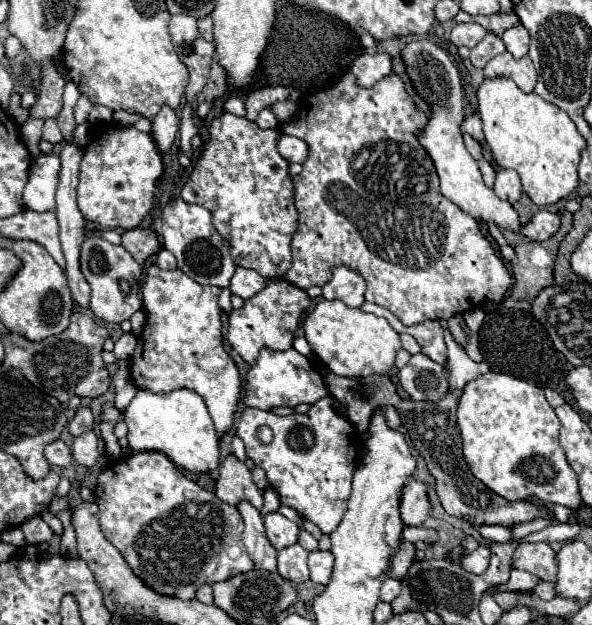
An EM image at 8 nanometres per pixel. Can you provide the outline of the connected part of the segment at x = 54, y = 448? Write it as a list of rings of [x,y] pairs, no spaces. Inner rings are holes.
[[[55,439],[53,443],[49,443],[45,447],[45,457],[51,465],[57,465],[57,467],[67,467],[71,465],[73,461],[73,455],[71,455],[71,449],[61,441],[61,439]]]

